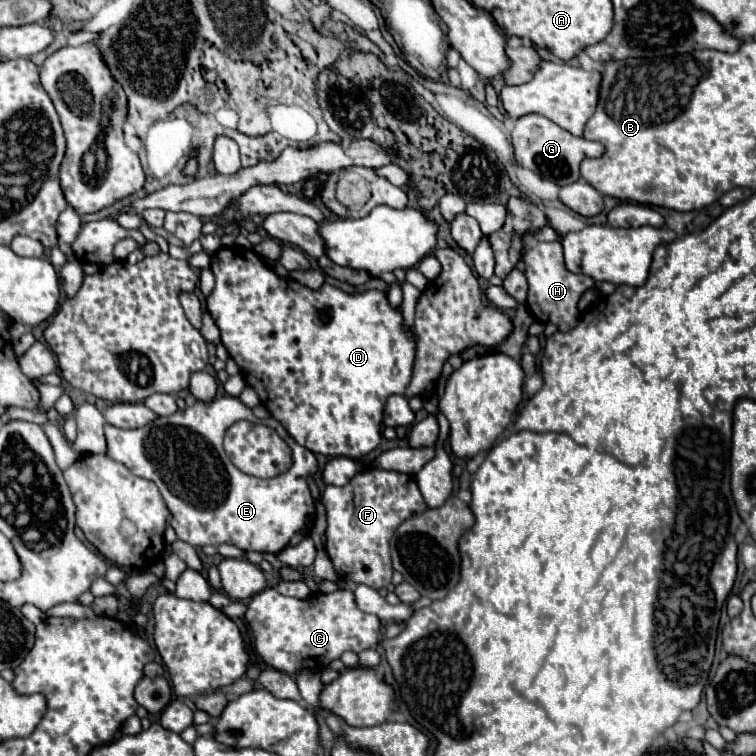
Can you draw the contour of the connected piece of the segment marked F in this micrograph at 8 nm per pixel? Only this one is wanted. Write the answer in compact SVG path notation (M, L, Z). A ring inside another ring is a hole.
M366 469L356 473L344 487L328 485L322 493L322 501L328 515L326 553L332 559L336 573L372 589L388 587L394 571L390 559L390 537L400 523L428 509L416 479L398 471Z

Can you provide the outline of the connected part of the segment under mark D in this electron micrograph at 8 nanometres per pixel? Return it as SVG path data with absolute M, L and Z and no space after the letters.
M238 245L222 247L212 255L212 273L216 277L216 285L214 285L212 293L206 297L206 309L222 333L222 345L228 349L230 357L240 365L242 377L246 379L246 383L250 387L256 389L256 393L260 395L260 401L264 405L270 405L270 401L272 401L270 415L286 427L286 431L294 437L294 441L300 443L302 447L310 449L312 453L322 453L326 457L342 455L348 459L362 459L372 449L376 449L382 439L382 411L384 411L386 399L390 395L404 395L404 389L408 387L410 377L412 377L414 357L416 357L416 335L410 329L406 329L400 309L396 309L388 303L386 291L368 289L368 291L360 291L360 293L346 293L340 287L334 287L328 283L324 283L320 289L308 289L308 287L300 285L298 281L280 279L254 251L238 247Z

